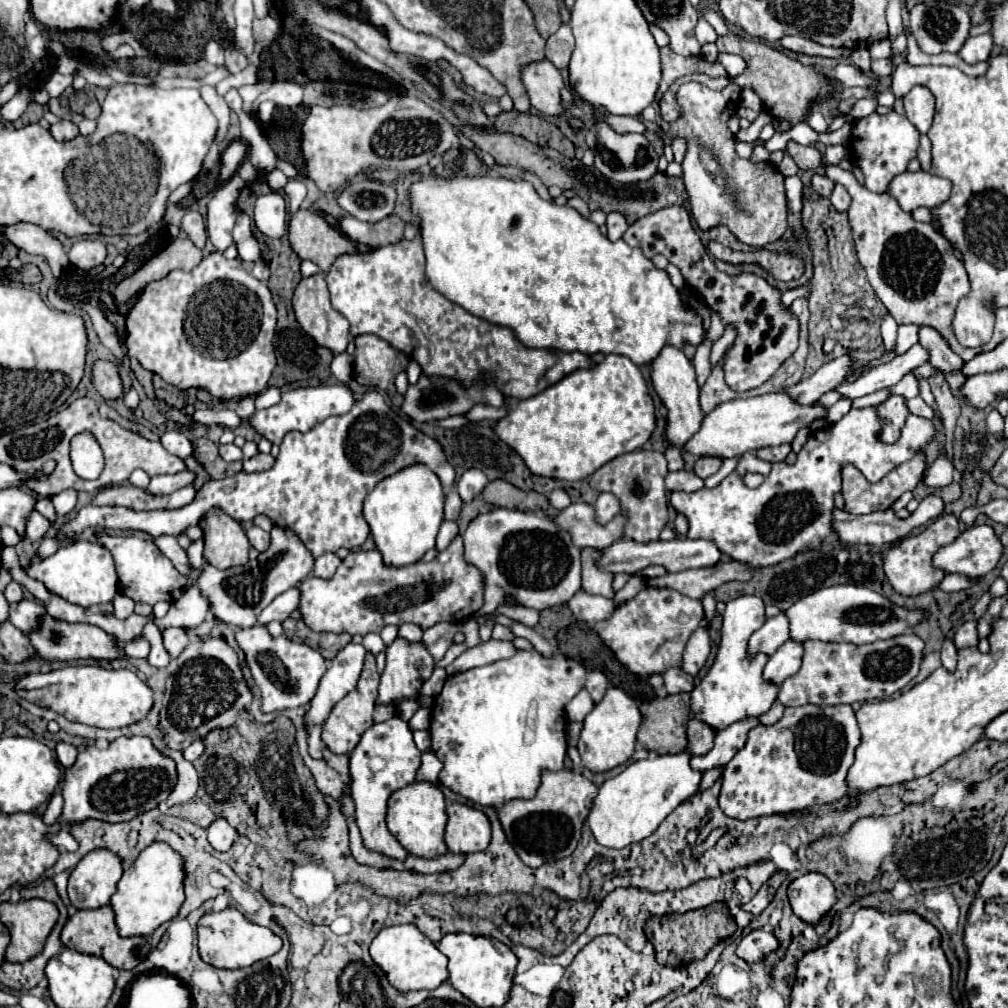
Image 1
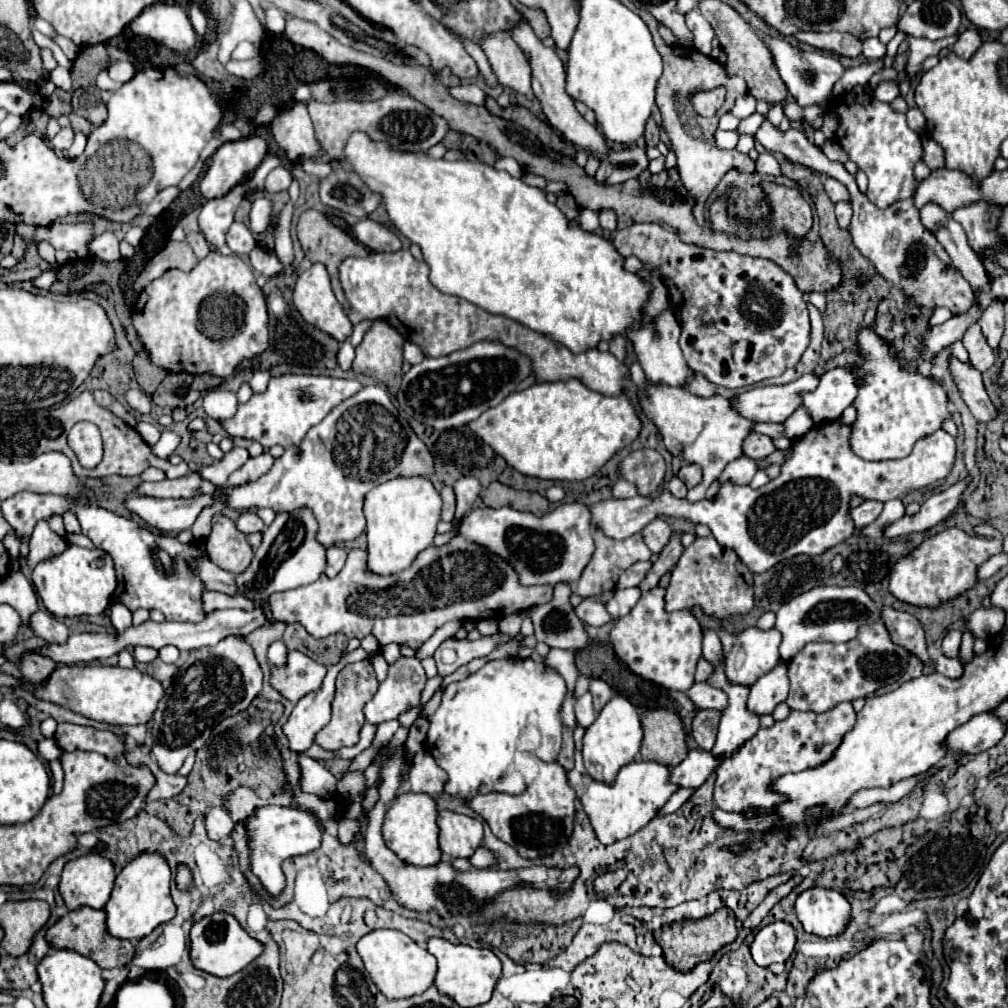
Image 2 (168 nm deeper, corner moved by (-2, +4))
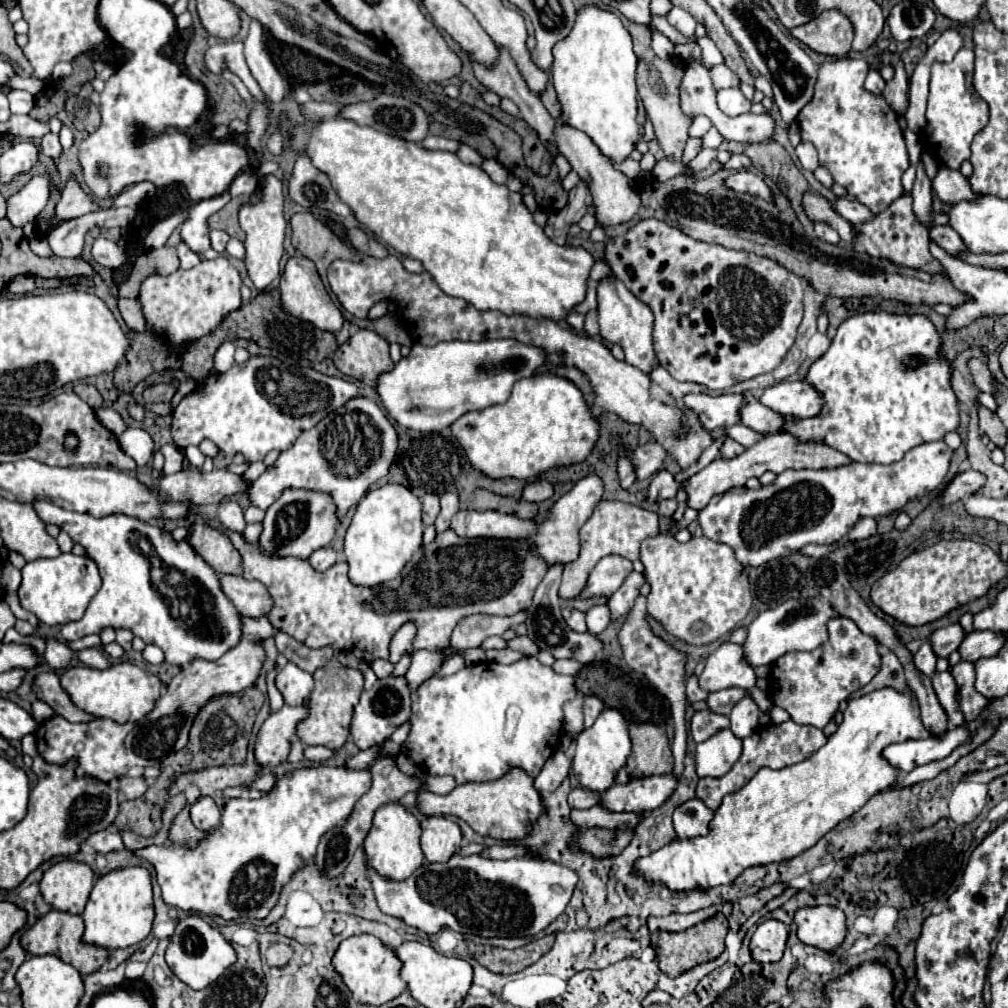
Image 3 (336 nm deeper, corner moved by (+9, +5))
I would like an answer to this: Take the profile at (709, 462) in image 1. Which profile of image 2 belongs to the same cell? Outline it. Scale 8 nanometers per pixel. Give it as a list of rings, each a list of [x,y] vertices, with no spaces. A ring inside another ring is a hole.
[[[695,463],[681,467],[681,471],[679,471],[677,475],[687,483],[687,487],[695,487],[695,485],[697,485],[697,483],[701,483],[701,479],[703,479],[701,467],[699,467],[699,465],[695,465]]]

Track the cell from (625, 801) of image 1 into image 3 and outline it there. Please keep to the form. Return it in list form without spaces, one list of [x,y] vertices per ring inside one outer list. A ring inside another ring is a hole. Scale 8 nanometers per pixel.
[[[574,788],[568,796],[570,808],[592,808],[600,802],[600,794],[584,790],[584,788]]]

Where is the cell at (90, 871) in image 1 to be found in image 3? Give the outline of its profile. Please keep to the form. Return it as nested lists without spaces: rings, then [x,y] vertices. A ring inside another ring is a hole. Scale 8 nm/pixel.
[[[64,860],[48,868],[40,880],[42,898],[54,908],[70,914],[82,914],[88,894],[94,886],[94,872],[88,864]]]

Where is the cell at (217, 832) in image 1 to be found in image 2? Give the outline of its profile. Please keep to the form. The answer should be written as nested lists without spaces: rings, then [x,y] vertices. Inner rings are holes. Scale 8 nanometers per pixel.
[[[213,807],[207,815],[205,815],[205,825],[207,825],[207,835],[211,841],[221,841],[227,839],[233,831],[233,819],[229,817],[227,809],[223,807]]]

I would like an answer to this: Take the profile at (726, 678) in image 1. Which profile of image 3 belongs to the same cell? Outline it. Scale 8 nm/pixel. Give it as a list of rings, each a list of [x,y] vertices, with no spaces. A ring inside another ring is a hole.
[[[730,728],[716,732],[696,746],[696,772],[700,778],[724,776],[740,758],[742,740]]]

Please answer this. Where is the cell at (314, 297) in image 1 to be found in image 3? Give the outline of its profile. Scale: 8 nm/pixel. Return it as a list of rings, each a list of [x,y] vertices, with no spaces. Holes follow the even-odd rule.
[[[292,256],[286,262],[286,270],[280,278],[280,294],[282,294],[282,308],[288,310],[294,318],[300,318],[304,322],[312,322],[320,330],[328,330],[328,332],[338,332],[342,328],[344,316],[334,306],[334,302],[332,302],[330,294],[326,292],[312,260],[304,258],[304,256]]]

